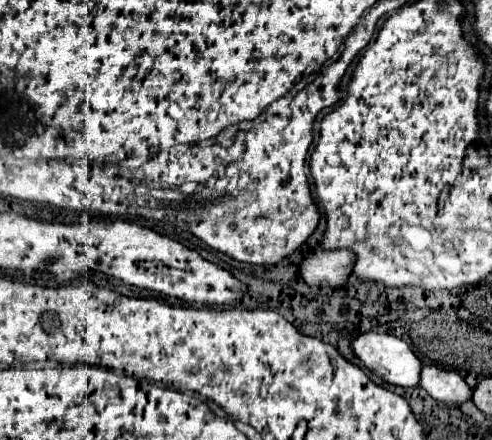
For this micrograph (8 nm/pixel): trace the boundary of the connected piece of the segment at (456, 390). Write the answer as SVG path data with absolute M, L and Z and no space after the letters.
M423 365L419 387L425 389L435 401L441 403L465 403L471 399L471 387L455 371L439 369L435 365Z

